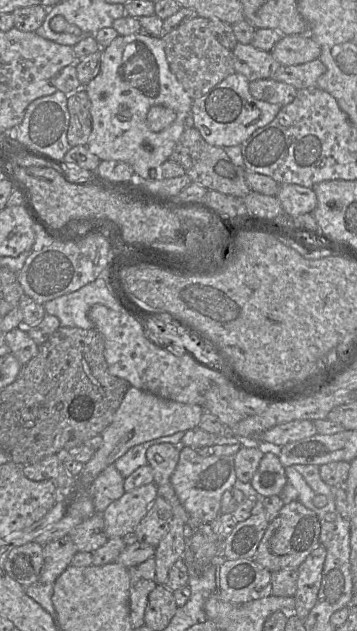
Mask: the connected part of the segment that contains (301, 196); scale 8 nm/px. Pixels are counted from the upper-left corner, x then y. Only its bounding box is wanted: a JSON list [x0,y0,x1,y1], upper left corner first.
[277,184,317,217]

